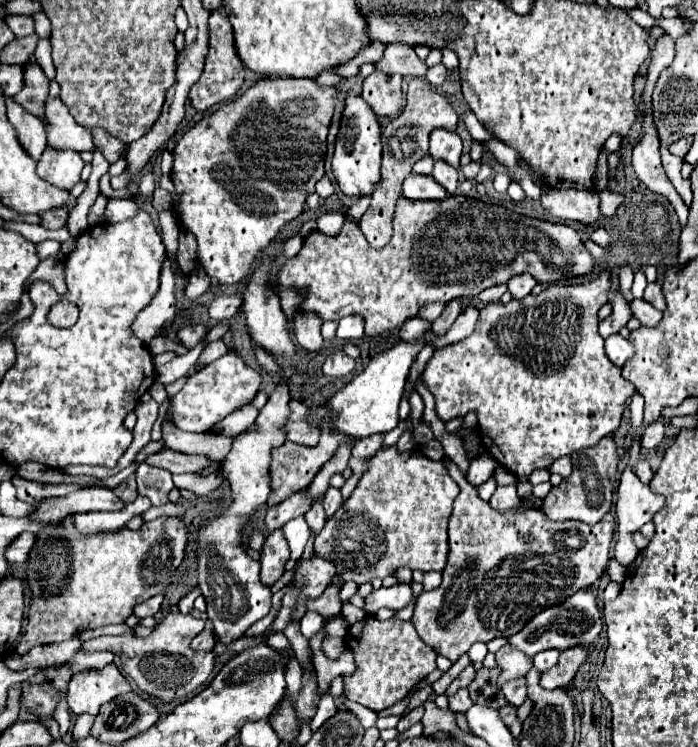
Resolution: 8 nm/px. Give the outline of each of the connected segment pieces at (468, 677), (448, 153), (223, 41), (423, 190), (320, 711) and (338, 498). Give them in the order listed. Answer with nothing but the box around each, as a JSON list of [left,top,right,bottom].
[[444,665,476,697],[428,129,462,169],[190,7,244,111],[402,173,448,201],[310,693,336,731],[322,487,342,517]]

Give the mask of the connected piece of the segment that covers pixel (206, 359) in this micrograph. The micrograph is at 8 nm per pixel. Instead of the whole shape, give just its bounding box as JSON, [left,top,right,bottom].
[198,339,228,365]

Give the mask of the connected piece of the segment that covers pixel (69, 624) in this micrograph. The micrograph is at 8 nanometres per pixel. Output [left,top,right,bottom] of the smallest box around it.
[16,515,188,655]

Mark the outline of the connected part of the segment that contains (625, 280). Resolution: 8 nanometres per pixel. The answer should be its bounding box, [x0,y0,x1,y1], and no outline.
[620,263,634,301]

